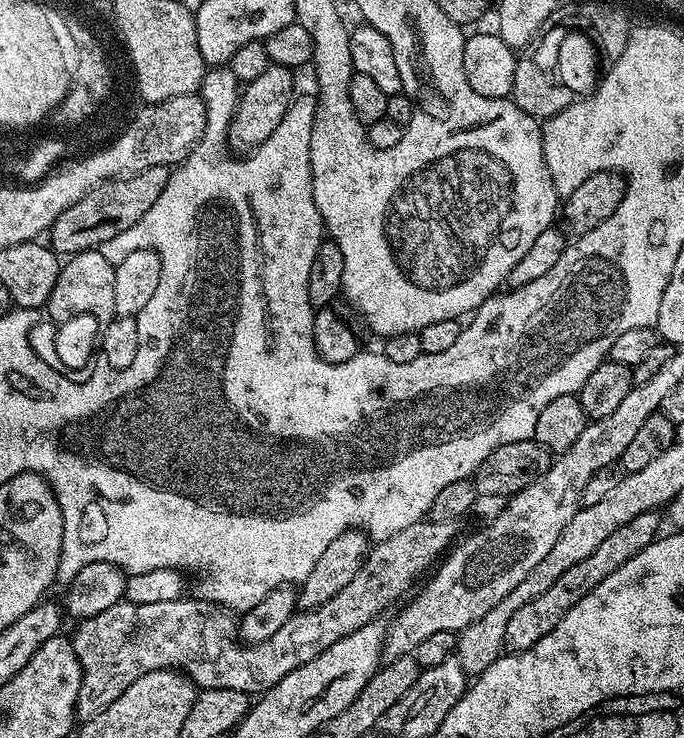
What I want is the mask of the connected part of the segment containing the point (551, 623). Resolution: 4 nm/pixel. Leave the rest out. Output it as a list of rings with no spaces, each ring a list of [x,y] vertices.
[[[653,510],[638,514],[638,518],[630,518],[626,526],[618,526],[618,530],[614,530],[614,534],[606,538],[606,542],[601,542],[598,550],[590,554],[590,558],[582,558],[582,562],[570,566],[566,574],[561,574],[554,581],[554,586],[546,589],[546,594],[538,594],[538,598],[521,606],[506,626],[505,649],[508,652],[525,652],[530,650],[530,646],[534,646],[534,642],[542,642],[542,638],[546,638],[546,634],[550,634],[550,630],[554,630],[554,626],[558,626],[558,622],[562,622],[562,618],[566,618],[566,614],[570,614],[570,610],[574,610],[574,606],[578,606],[578,602],[582,602],[582,598],[586,598],[586,594],[590,594],[590,590],[598,586],[598,582],[610,578],[610,574],[618,570],[618,566],[626,566],[626,562],[630,562],[634,554],[646,550],[646,546],[656,541],[662,532],[659,515],[661,516],[659,511]]]

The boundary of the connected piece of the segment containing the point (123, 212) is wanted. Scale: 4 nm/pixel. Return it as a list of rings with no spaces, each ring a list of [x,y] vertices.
[[[150,166],[132,176],[122,176],[118,180],[108,180],[86,195],[78,198],[70,210],[62,210],[50,229],[50,247],[61,257],[75,256],[77,252],[99,249],[100,245],[110,242],[117,234],[130,230],[158,202],[158,194],[166,190],[170,175],[169,166]]]

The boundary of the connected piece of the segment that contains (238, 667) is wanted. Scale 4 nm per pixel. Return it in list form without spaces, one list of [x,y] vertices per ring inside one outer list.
[[[425,518],[414,522],[414,526],[406,526],[406,530],[398,530],[391,538],[373,543],[362,570],[358,570],[358,575],[339,594],[334,594],[330,602],[297,611],[278,634],[270,634],[270,638],[257,644],[241,642],[237,617],[229,609],[203,598],[145,605],[121,602],[110,606],[110,610],[102,610],[102,614],[94,614],[94,618],[79,621],[75,625],[76,633],[70,636],[82,670],[82,686],[76,703],[77,721],[102,714],[102,710],[106,710],[130,682],[138,682],[142,674],[167,668],[183,672],[200,690],[268,692],[282,682],[290,670],[306,666],[310,658],[318,658],[318,654],[322,654],[326,646],[334,646],[338,638],[346,638],[346,634],[354,634],[354,630],[362,630],[362,626],[383,617],[383,612],[395,600],[403,601],[417,587],[416,579],[453,547],[456,528],[455,520],[434,522]]]

